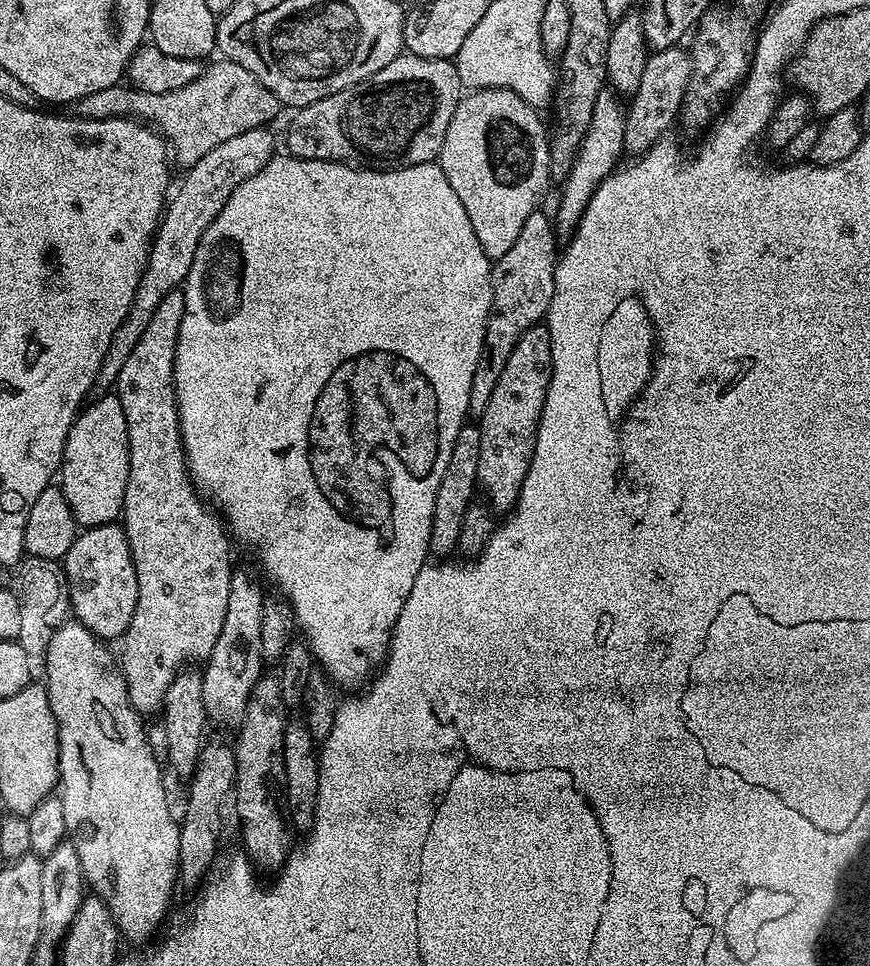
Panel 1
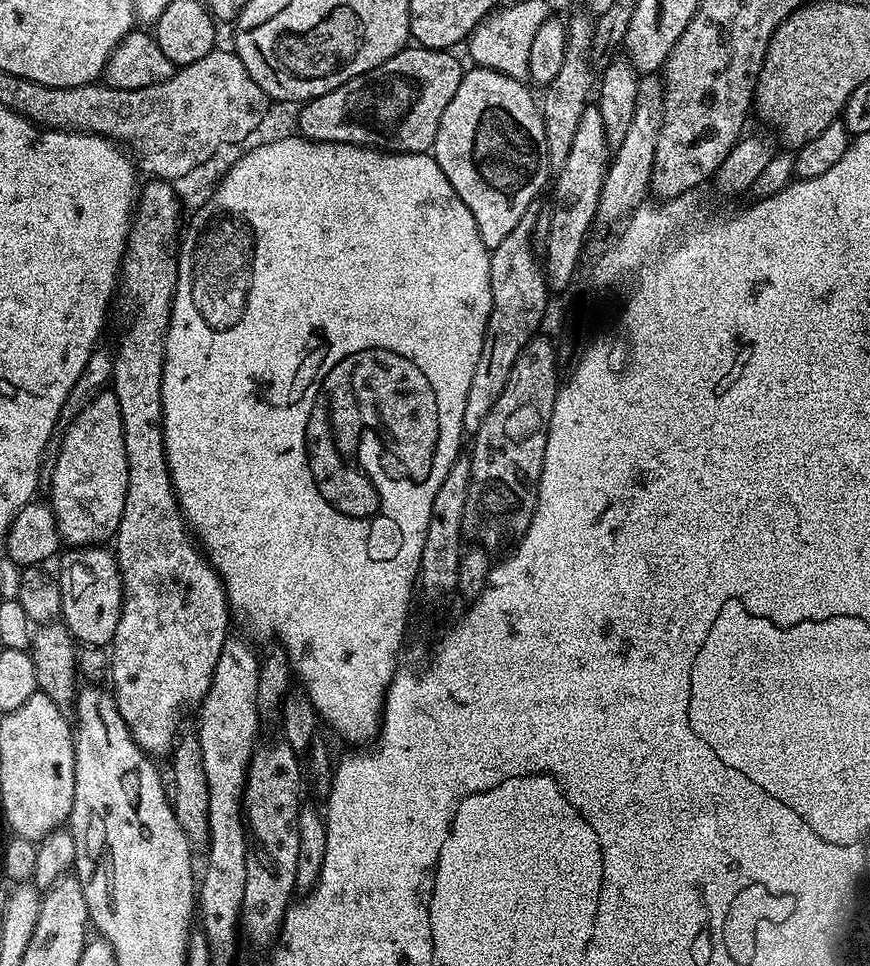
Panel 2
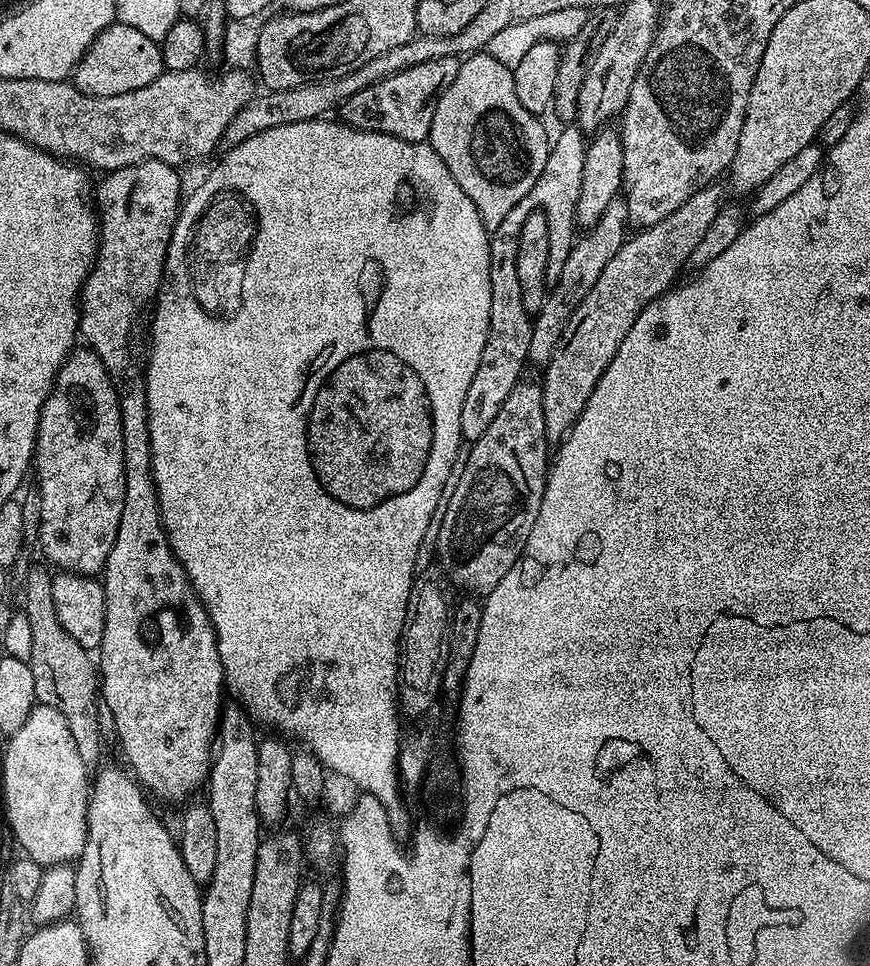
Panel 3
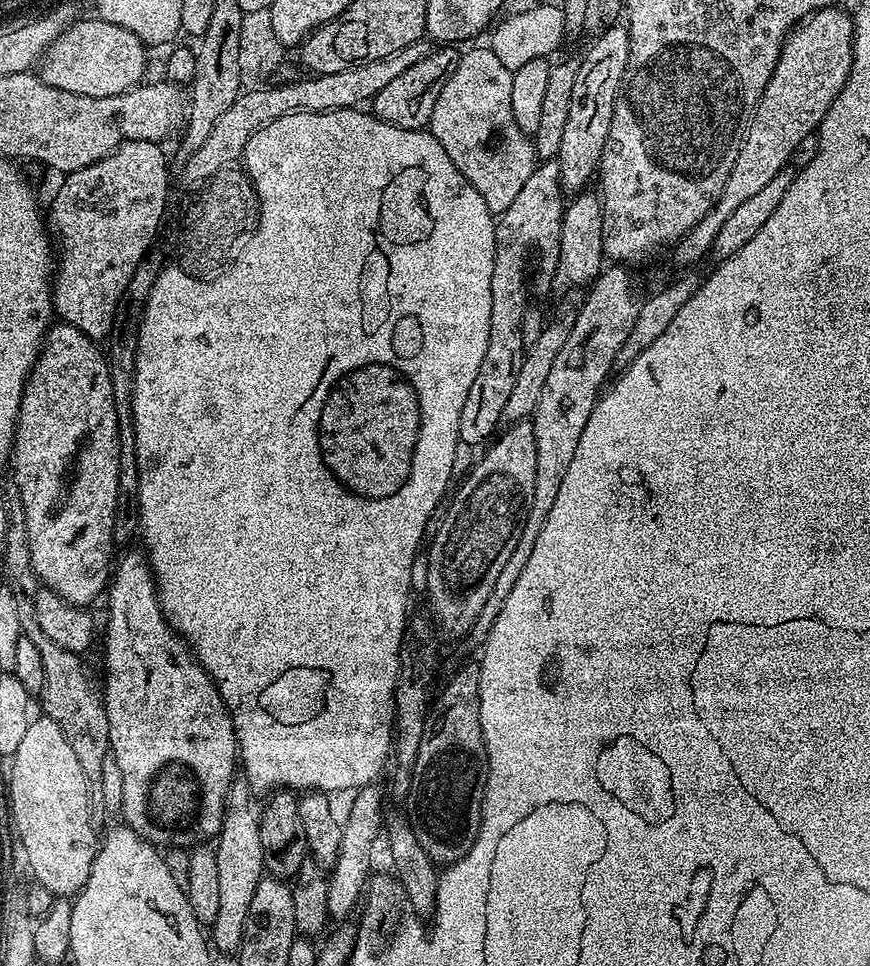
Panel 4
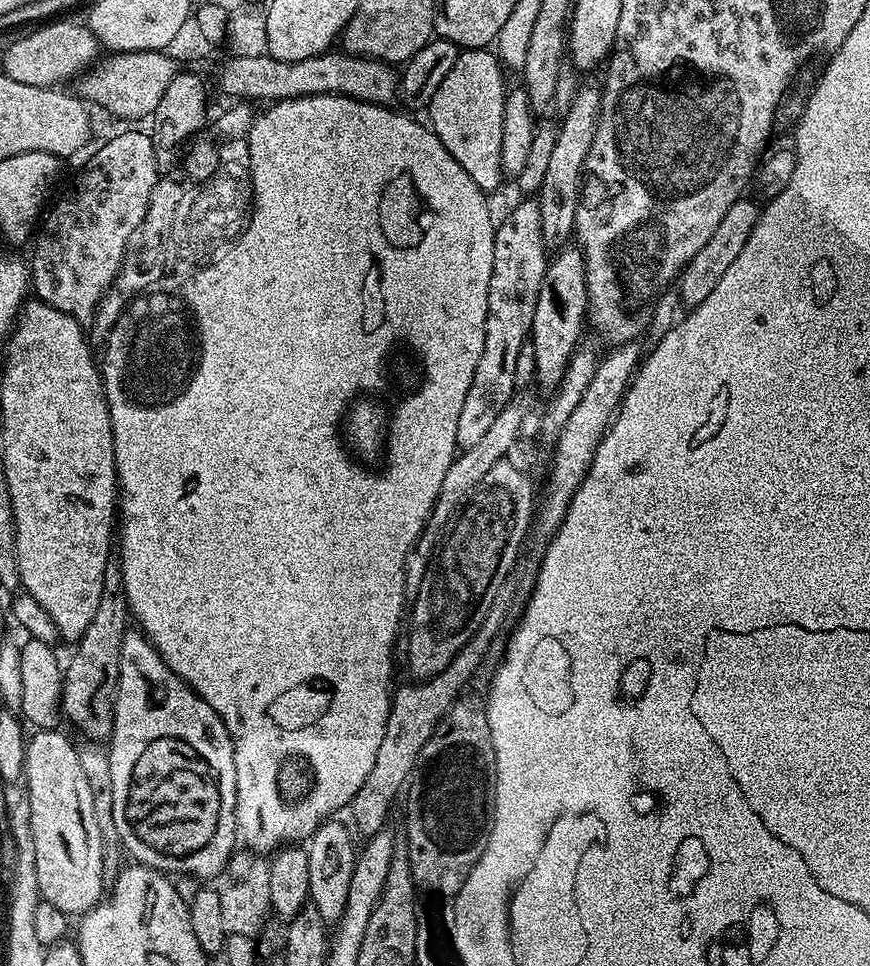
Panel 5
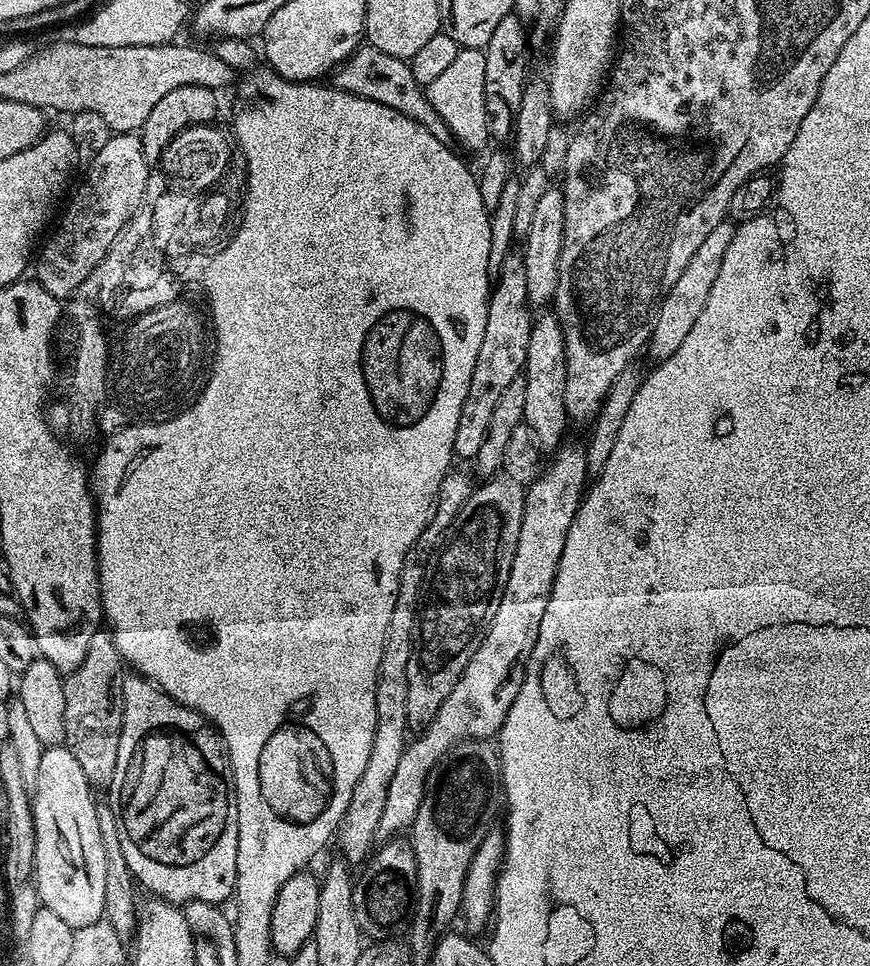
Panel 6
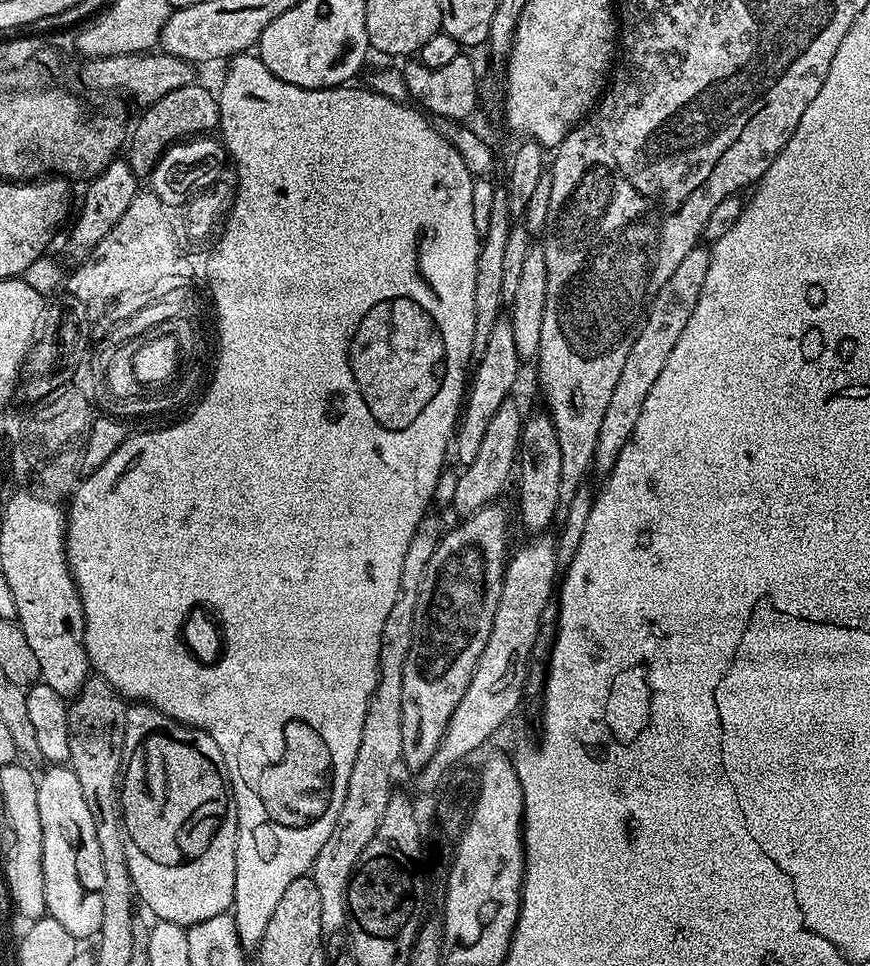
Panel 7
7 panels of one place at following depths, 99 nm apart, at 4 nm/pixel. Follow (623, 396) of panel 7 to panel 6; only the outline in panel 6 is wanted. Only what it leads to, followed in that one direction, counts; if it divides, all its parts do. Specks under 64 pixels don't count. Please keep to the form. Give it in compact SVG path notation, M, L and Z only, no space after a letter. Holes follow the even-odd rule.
M732 222L714 226L714 230L710 230L710 235L702 242L702 246L698 246L694 258L690 258L690 262L686 262L686 270L682 270L682 274L678 274L678 282L674 282L674 286L670 286L670 290L660 301L654 312L652 337L648 339L646 345L646 352L653 356L653 361L659 362L670 358L670 354L674 354L674 350L678 350L678 346L682 346L686 334L690 334L694 322L698 322L702 310L706 310L706 298L710 298L710 290L718 278L718 270L722 267L722 260L736 230L737 225Z

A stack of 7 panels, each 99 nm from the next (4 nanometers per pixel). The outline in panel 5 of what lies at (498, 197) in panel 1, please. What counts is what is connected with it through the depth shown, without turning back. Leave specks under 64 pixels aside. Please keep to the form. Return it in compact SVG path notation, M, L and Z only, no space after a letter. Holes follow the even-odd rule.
M469 48L461 51L458 62L454 62L450 74L434 93L426 109L427 123L442 146L450 150L454 162L478 182L486 194L499 186L505 179L502 166L502 114L504 113L505 69L499 56L488 48Z

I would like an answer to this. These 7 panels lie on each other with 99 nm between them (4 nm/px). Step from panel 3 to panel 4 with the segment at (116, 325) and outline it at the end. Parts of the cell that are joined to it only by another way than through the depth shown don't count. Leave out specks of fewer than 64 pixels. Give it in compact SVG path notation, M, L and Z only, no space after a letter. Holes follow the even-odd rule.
M125 140L119 148L114 149L106 158L102 158L77 172L67 173L63 177L64 185L57 190L56 197L52 200L52 209L47 209L46 220L54 233L58 247L58 261L54 266L54 279L52 281L52 306L55 315L63 323L82 330L82 334L86 334L91 340L100 342L109 335L119 299L122 298L127 283L134 276L135 268L146 254L148 248L157 239L156 231L159 230L160 223L164 220L164 207L168 204L168 160L164 157L164 152L160 148L163 147L155 140ZM128 550L119 557L114 571L110 576L110 583L106 589L106 601L108 600L108 621L102 624L102 640L104 636L104 684L102 680L102 699L106 718L110 722L110 749L111 759L116 759L116 768L120 771L120 808L124 811L123 823L137 832L143 840L149 840L151 844L161 849L186 848L203 845L220 835L220 827L224 818L224 807L226 806L226 794L230 790L234 773L234 764L238 762L238 749L236 746L236 735L232 719L228 713L226 702L222 702L220 692L216 684L208 676L207 670L201 664L196 663L192 649L188 647L183 636L180 636L168 623L168 617L160 606L160 598L156 586L156 578L148 563L145 553L132 552Z

